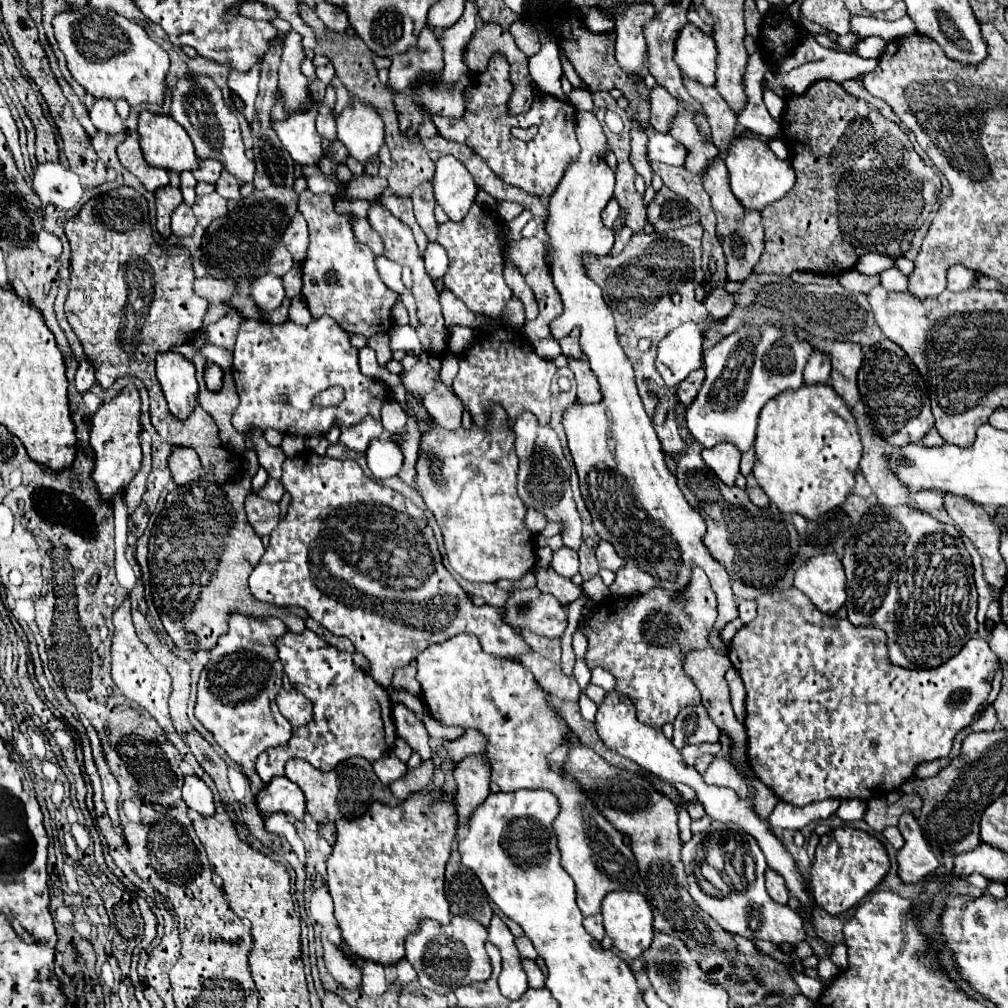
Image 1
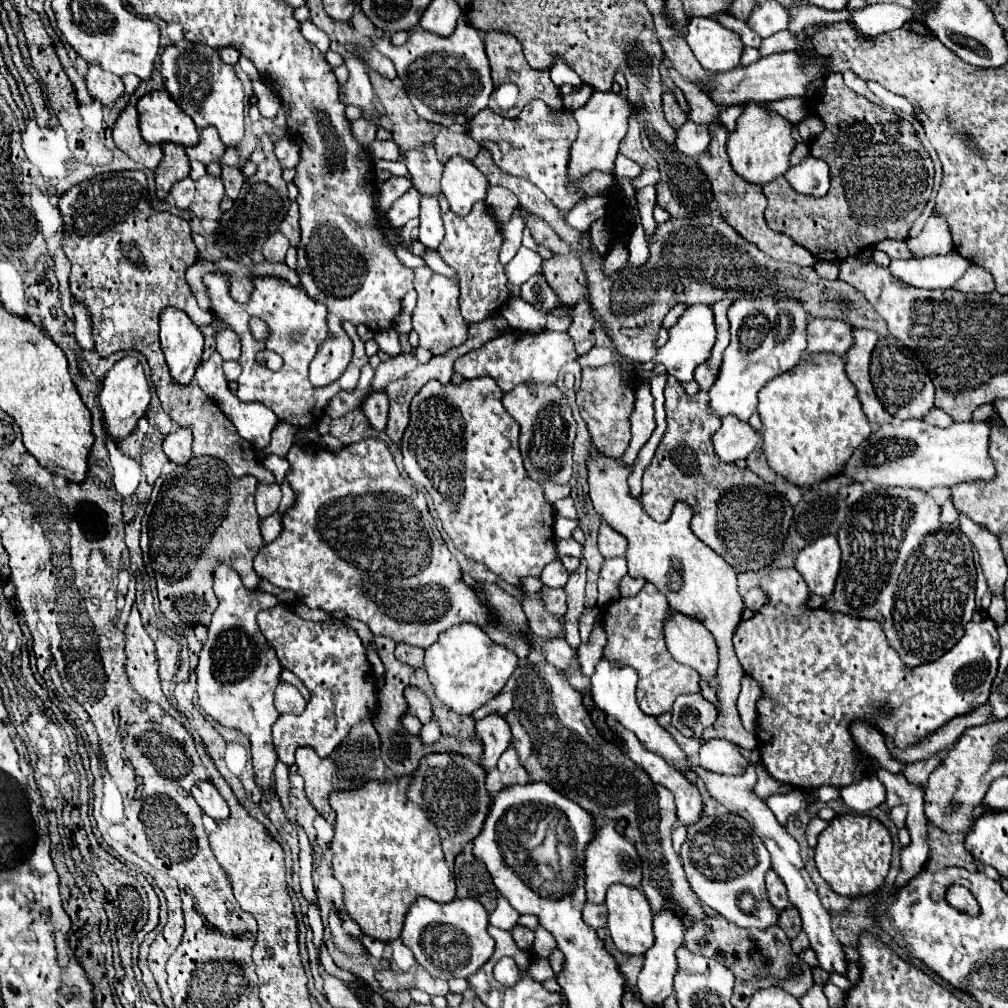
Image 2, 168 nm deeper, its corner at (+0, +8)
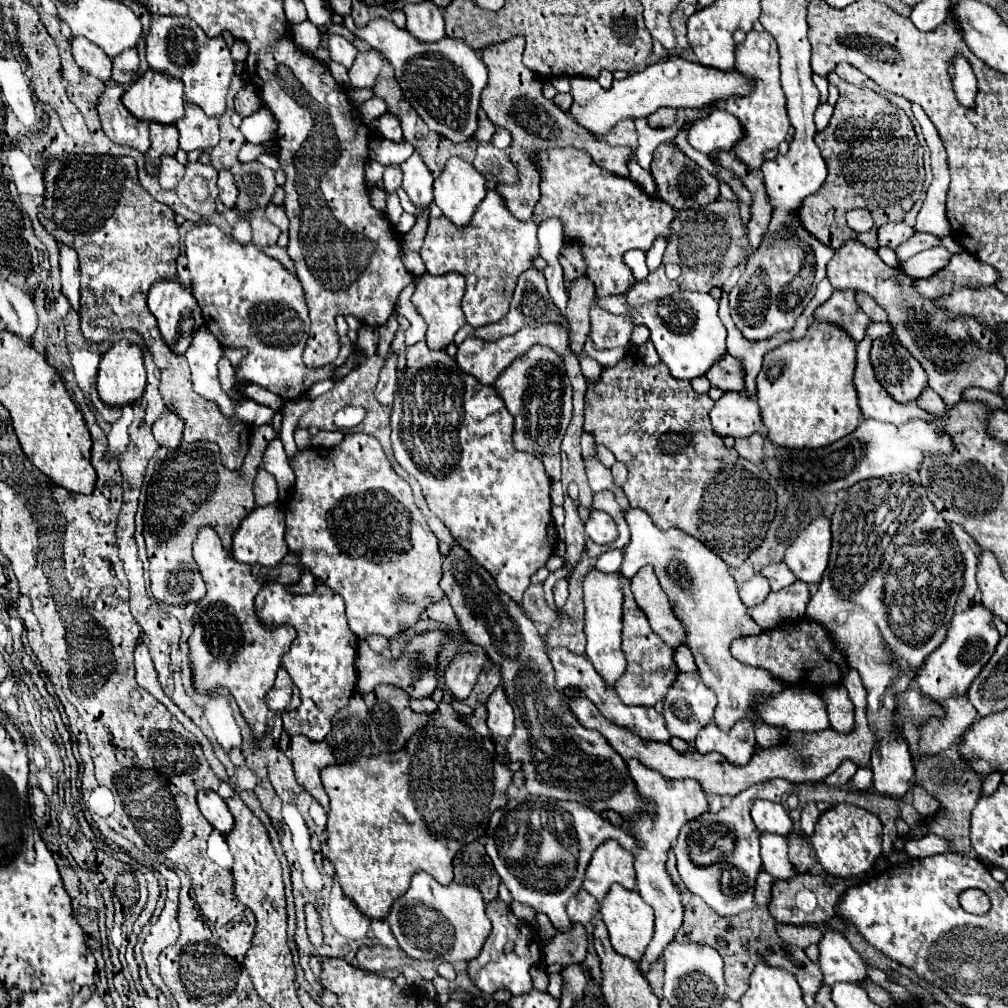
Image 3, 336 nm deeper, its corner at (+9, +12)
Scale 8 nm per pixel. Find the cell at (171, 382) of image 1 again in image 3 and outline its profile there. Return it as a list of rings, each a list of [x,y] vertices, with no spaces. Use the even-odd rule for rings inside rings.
[[[178,277],[174,279],[158,279],[152,289],[150,289],[150,295],[148,295],[148,307],[150,311],[156,315],[158,319],[158,327],[162,331],[162,337],[164,341],[172,347],[172,351],[176,353],[184,353],[188,349],[190,343],[182,343],[188,339],[192,339],[192,335],[196,333],[196,329],[200,325],[204,325],[204,319],[202,319],[202,311],[200,311],[200,305],[196,303],[194,295],[192,295],[192,289],[190,287],[184,287],[182,281]]]

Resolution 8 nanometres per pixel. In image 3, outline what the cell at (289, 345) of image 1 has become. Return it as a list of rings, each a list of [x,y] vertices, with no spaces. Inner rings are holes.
[[[198,223],[186,233],[184,247],[194,297],[202,307],[204,325],[208,325],[220,345],[246,347],[250,351],[238,367],[240,379],[256,383],[284,399],[302,399],[314,383],[328,379],[352,353],[352,341],[346,337],[348,323],[340,315],[336,329],[340,337],[340,355],[334,363],[320,369],[304,365],[302,353],[308,341],[310,317],[302,285],[280,261],[264,255],[256,245],[242,245],[220,227]]]

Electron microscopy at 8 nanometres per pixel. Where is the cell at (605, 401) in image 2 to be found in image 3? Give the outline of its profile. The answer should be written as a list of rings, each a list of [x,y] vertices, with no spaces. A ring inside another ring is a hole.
[[[628,355],[618,365],[606,367],[598,383],[590,383],[584,431],[590,431],[596,443],[606,445],[616,459],[628,467],[624,493],[628,495],[630,507],[646,511],[656,527],[664,531],[680,529],[696,537],[730,567],[740,567],[766,537],[776,511],[776,493],[760,469],[760,463],[746,461],[724,445],[708,417],[712,405],[714,401],[708,393],[700,395],[692,389],[690,381],[674,379],[664,363],[650,367],[644,365],[640,355]]]

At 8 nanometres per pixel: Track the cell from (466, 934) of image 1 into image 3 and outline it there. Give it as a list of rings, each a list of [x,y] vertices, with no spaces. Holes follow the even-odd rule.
[[[418,871],[412,875],[410,889],[394,901],[388,923],[398,945],[414,959],[430,959],[436,963],[470,961],[480,953],[492,929],[484,909],[482,893],[476,887],[456,881],[440,885],[432,875]]]

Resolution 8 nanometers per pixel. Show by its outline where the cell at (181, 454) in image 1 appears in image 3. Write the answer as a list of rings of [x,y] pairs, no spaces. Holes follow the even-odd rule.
[[[166,409],[156,419],[152,431],[154,431],[154,437],[160,445],[164,445],[168,449],[176,449],[182,441],[182,429],[184,429],[184,421],[178,415],[174,415],[172,411]]]

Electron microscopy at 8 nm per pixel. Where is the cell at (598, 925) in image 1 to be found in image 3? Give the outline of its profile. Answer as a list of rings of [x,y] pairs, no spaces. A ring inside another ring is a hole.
[[[580,889],[566,905],[568,917],[574,923],[588,923],[598,913],[598,901],[586,889]]]

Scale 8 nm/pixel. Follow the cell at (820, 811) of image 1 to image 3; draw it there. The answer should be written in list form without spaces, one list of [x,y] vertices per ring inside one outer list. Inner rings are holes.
[[[756,799],[750,813],[752,813],[752,821],[756,829],[762,833],[766,831],[766,833],[788,835],[792,831],[792,819],[788,815],[788,809],[782,807],[780,803]]]

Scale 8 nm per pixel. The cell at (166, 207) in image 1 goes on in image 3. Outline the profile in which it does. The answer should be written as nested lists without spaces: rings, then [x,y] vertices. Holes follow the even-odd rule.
[[[150,123],[150,149],[144,153],[148,173],[156,173],[160,165],[160,155],[174,155],[178,149],[178,129],[174,125],[164,127],[162,123]]]

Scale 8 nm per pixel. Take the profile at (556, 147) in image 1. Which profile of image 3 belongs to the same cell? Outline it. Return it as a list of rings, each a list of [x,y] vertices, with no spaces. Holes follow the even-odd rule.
[[[548,149],[538,155],[542,171],[540,205],[534,207],[532,221],[538,225],[546,219],[560,219],[564,225],[566,241],[580,245],[586,261],[586,277],[594,281],[598,297],[626,293],[634,283],[630,267],[624,263],[628,249],[648,251],[658,237],[670,239],[674,207],[658,197],[646,195],[628,177],[618,177],[594,163],[588,151],[582,149]]]

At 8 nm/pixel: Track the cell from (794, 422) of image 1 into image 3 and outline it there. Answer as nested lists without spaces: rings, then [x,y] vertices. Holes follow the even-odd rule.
[[[812,319],[806,335],[764,355],[756,397],[766,435],[784,447],[826,447],[852,433],[860,419],[854,387],[856,341],[838,325]]]

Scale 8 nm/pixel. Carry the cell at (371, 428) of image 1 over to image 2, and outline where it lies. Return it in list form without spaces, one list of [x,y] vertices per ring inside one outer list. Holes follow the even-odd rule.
[[[373,393],[365,399],[365,403],[361,405],[363,415],[367,417],[367,423],[375,429],[375,431],[383,431],[385,423],[387,423],[387,409],[389,409],[389,401],[385,399],[383,393]]]

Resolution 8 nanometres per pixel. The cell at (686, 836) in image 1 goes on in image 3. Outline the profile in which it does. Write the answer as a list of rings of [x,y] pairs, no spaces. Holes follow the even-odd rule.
[[[670,848],[670,851],[668,852],[668,859],[666,861],[666,865],[666,869],[670,873],[673,881],[678,885],[679,889],[682,892],[686,892],[687,889],[683,881],[681,880],[678,870],[676,868],[676,858],[672,848]]]

